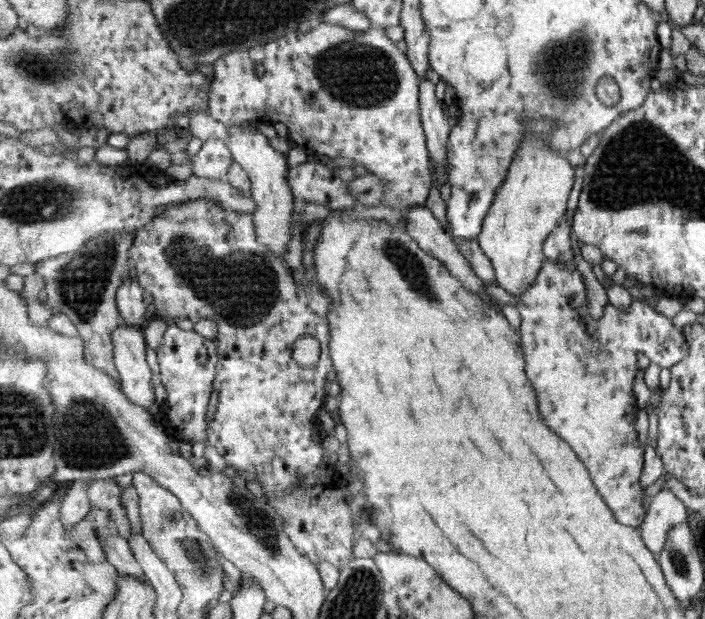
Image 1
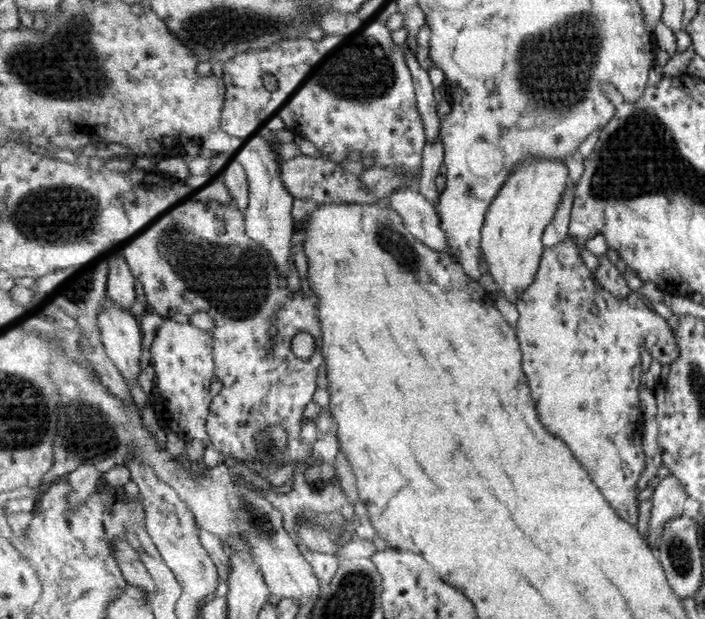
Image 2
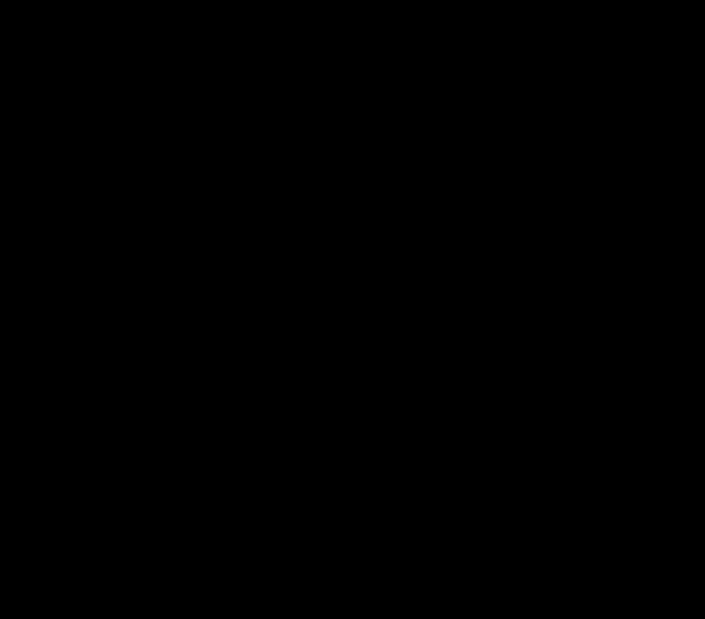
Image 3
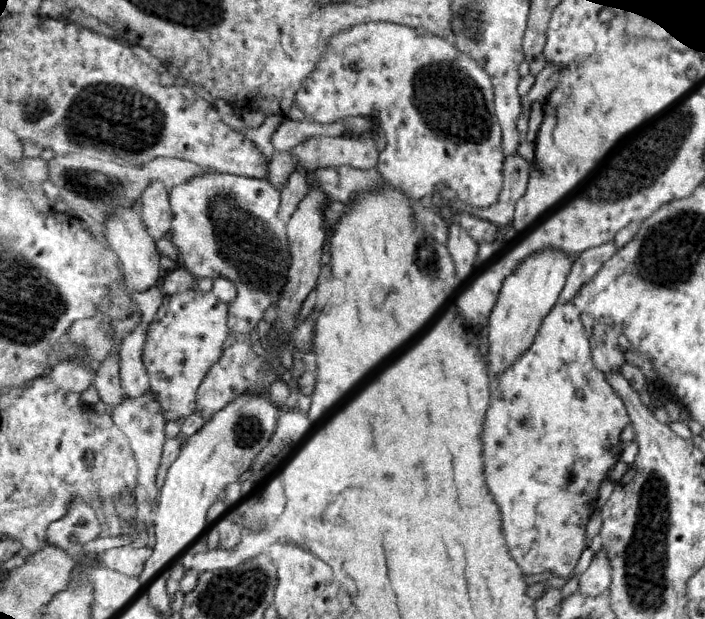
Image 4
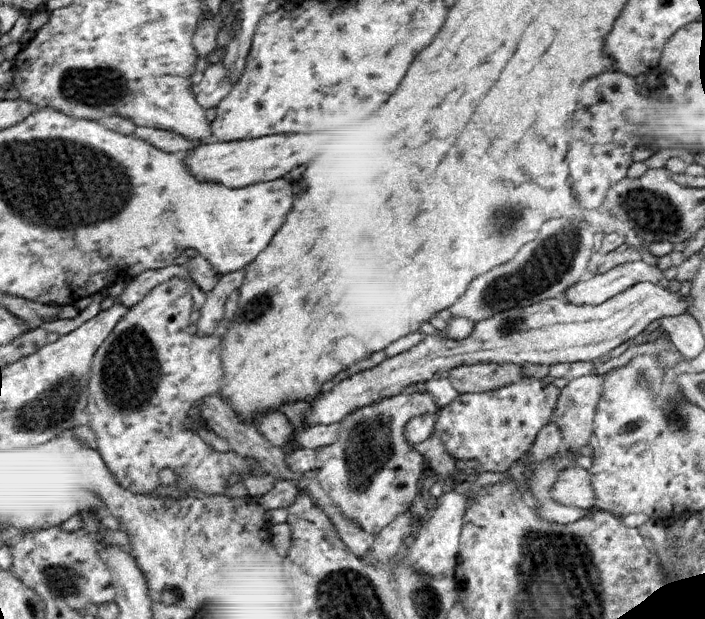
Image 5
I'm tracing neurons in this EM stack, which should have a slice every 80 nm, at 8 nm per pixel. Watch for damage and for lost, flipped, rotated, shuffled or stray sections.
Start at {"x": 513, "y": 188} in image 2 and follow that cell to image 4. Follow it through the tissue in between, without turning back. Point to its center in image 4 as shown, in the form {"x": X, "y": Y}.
{"x": 537, "y": 286}

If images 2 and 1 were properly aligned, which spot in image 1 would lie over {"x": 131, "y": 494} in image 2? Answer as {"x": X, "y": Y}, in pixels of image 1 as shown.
{"x": 135, "y": 499}

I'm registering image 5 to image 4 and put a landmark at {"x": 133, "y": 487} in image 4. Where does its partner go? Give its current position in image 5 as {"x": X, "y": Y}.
{"x": 628, "y": 376}

